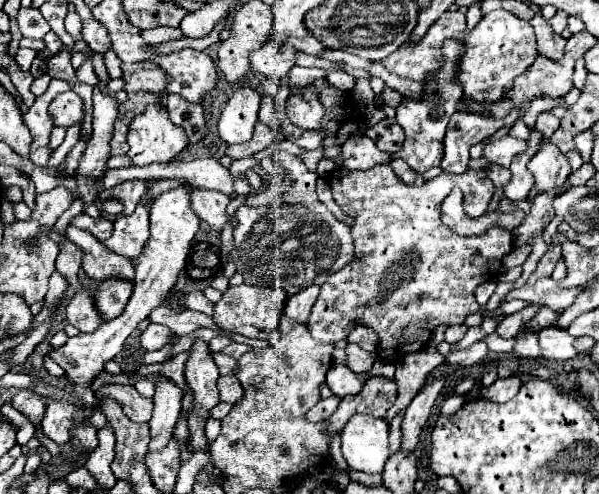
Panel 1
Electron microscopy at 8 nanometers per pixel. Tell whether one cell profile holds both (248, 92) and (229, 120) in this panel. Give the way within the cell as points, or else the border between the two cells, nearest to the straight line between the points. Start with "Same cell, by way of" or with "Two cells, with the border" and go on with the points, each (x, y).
Same cell, by way of (239, 106)

